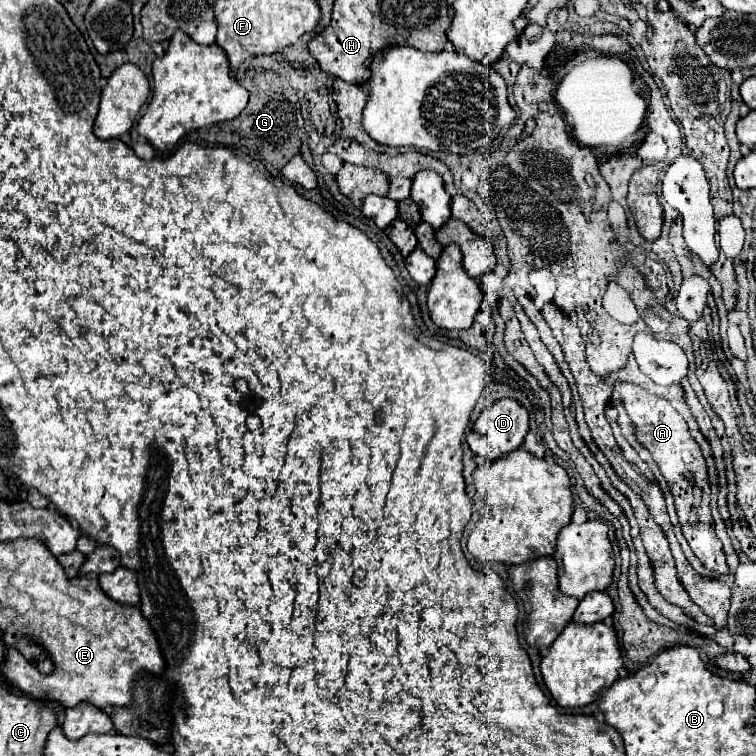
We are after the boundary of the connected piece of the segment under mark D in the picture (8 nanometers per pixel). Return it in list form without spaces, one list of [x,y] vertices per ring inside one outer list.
[[[500,399],[482,411],[478,421],[474,423],[474,429],[478,435],[468,435],[468,445],[474,451],[474,455],[484,457],[486,461],[496,461],[500,457],[508,455],[510,451],[516,451],[522,445],[522,441],[530,429],[528,411],[514,399]]]

